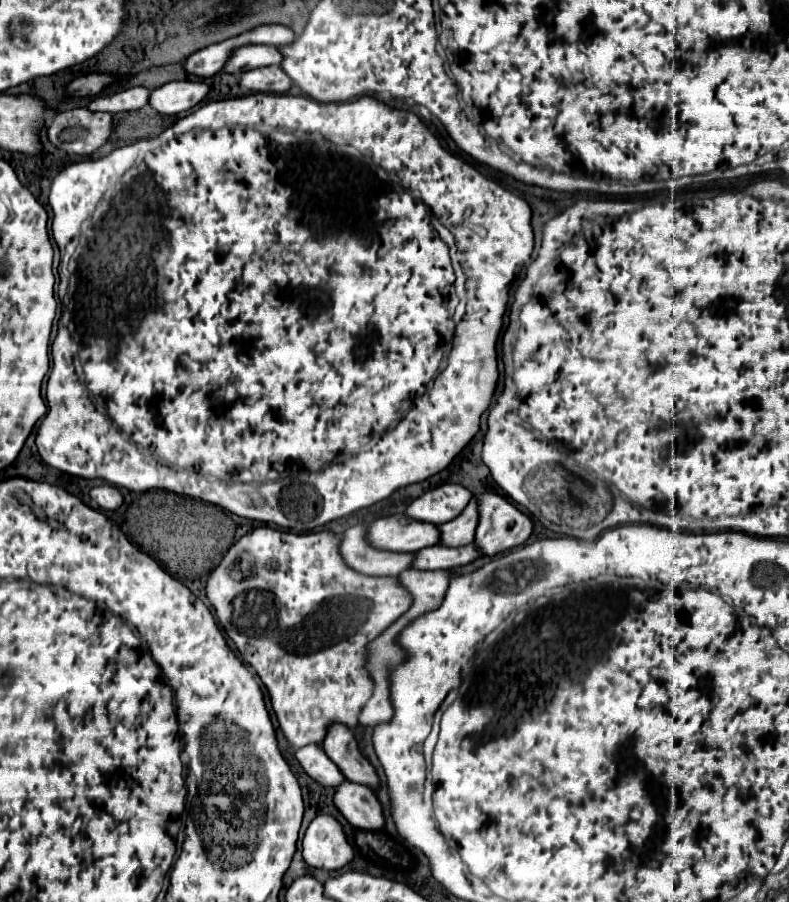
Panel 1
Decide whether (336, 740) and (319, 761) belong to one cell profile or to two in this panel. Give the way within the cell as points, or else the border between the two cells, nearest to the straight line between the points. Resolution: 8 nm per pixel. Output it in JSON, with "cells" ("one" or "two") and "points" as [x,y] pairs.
{"cells":"two","points":[[323,747],[325,754],[335,762],[346,780]]}

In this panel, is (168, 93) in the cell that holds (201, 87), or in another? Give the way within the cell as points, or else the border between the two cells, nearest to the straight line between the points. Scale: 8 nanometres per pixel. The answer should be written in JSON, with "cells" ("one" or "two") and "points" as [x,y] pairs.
{"cells":"one","points":[[185,94]]}

